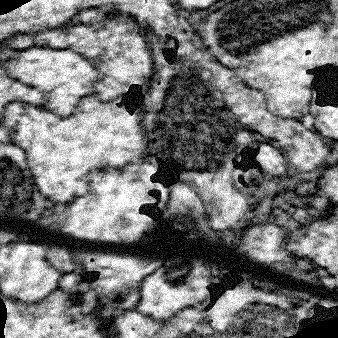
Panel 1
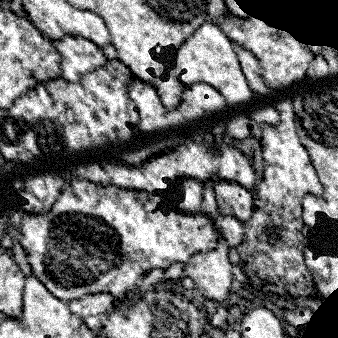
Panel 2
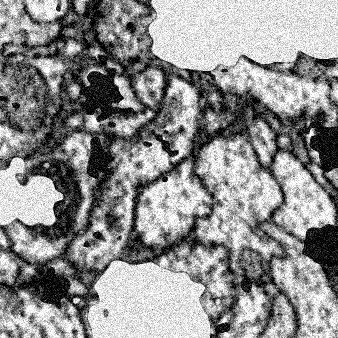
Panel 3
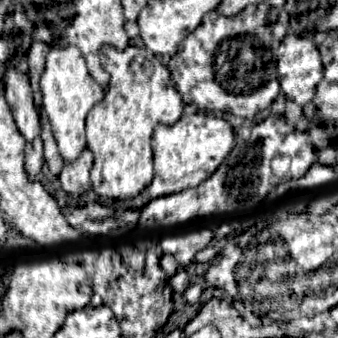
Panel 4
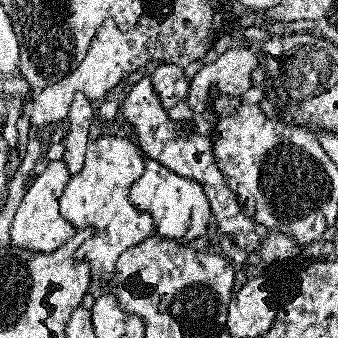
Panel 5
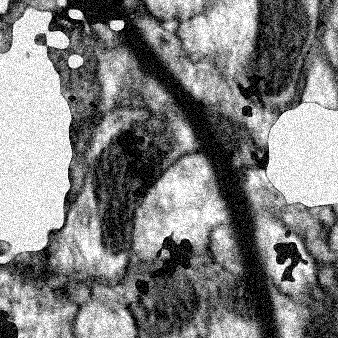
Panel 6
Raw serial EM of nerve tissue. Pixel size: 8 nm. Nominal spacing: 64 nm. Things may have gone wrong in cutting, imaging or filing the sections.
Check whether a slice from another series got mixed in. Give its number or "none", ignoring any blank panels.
none

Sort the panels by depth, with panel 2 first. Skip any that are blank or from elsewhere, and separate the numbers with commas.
2, 5, 3, 4, 6, 1

